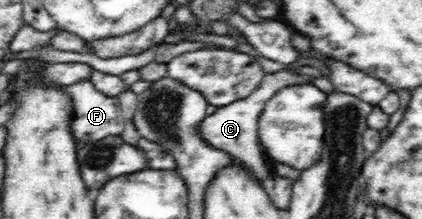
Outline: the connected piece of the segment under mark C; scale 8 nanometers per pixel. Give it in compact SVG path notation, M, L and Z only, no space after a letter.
M287 68L276 74L266 74L262 80L259 88L254 90L247 98L232 102L227 106L218 107L217 111L211 115L206 116L205 120L200 124L200 131L202 139L208 145L226 151L236 161L240 161L248 166L248 170L252 171L254 177L261 182L270 184L273 173L268 170L266 165L266 156L264 150L260 148L258 137L258 120L265 103L282 88L288 86L296 86L298 84L310 84L308 77L302 74L295 73L294 68Z

